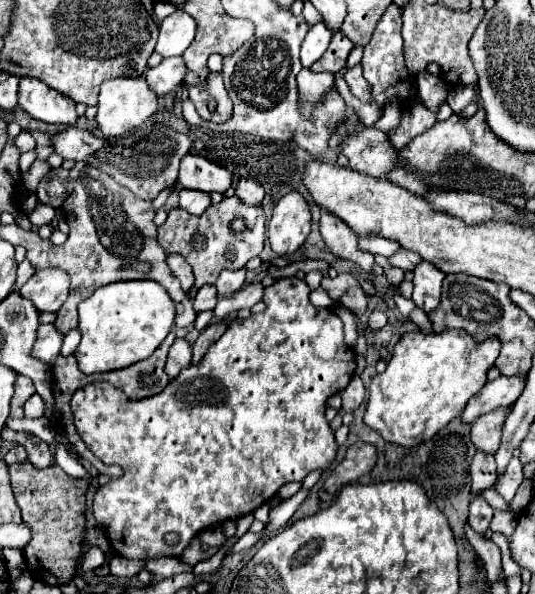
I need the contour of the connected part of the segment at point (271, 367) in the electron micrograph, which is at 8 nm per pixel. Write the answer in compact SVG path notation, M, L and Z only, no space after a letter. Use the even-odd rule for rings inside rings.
M297 277L279 279L273 285L265 287L265 293L263 293L265 311L255 317L247 317L243 321L237 321L237 319L231 321L231 325L221 335L221 339L209 347L209 351L205 353L201 363L195 367L191 365L191 367L183 369L167 385L167 389L155 397L147 397L143 401L129 401L123 395L123 391L115 389L107 381L95 381L95 383L89 383L75 391L75 395L71 399L71 411L75 417L77 433L81 435L81 439L93 451L93 455L97 459L101 459L107 465L119 465L123 469L123 477L111 479L105 487L99 487L95 501L93 501L93 515L95 515L97 523L107 527L109 543L115 549L115 553L129 557L129 559L143 559L143 561L151 559L151 557L161 557L161 555L177 557L189 545L189 541L203 529L223 523L227 519L239 519L247 513L253 513L259 505L269 501L279 491L281 485L291 483L291 481L303 481L311 471L317 471L317 469L327 471L331 467L331 463L337 457L339 447L335 441L335 431L329 427L329 423L325 419L325 401L331 395L345 389L347 383L351 381L351 377L355 373L355 353L343 341L343 321L339 319L339 315L333 309L315 307L309 301L309 293L311 293L309 285ZM167 529L169 529L169 533L173 531L179 535L179 543L175 543L175 545L165 543Z

